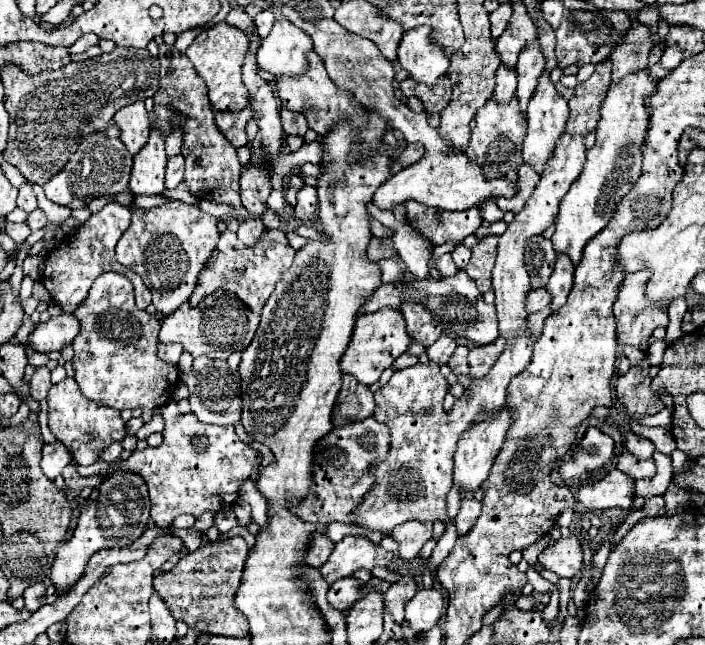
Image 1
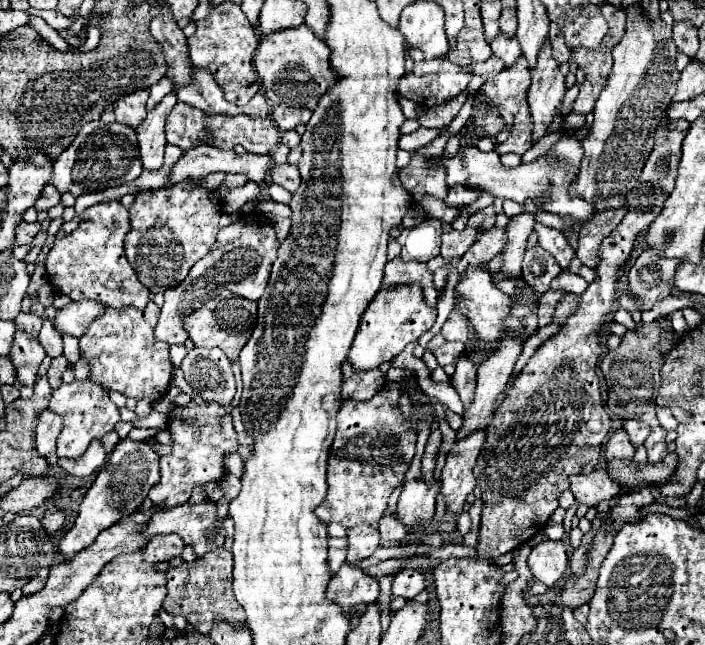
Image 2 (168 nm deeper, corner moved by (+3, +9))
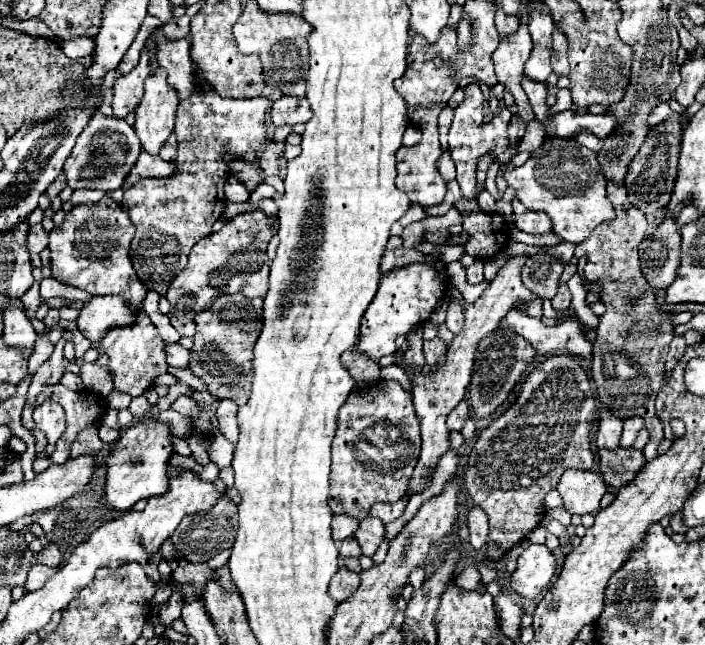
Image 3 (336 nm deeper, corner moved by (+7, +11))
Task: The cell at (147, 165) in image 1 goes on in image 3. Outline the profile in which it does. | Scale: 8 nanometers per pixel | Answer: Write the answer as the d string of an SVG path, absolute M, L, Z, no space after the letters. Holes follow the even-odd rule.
M158 68L144 82L144 98L136 108L134 130L140 138L142 148L158 156L160 146L168 140L174 130L174 114L178 106L178 96L174 88L168 88L164 70Z

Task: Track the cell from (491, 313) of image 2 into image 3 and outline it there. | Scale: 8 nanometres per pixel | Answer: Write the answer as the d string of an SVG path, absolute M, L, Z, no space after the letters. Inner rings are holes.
M512 308L502 318L502 328L512 328L516 334L526 338L540 356L554 354L574 354L574 356L592 356L592 342L582 334L586 328L582 322L558 322L556 326L544 326L538 318L528 316L520 308Z

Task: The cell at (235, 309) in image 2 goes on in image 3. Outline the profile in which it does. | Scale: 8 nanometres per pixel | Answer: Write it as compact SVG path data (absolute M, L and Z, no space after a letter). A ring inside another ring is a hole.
M240 294L220 296L208 310L196 314L196 334L192 346L192 372L202 378L210 394L218 400L230 398L244 406L252 388L252 348L262 324L262 298L244 298Z

